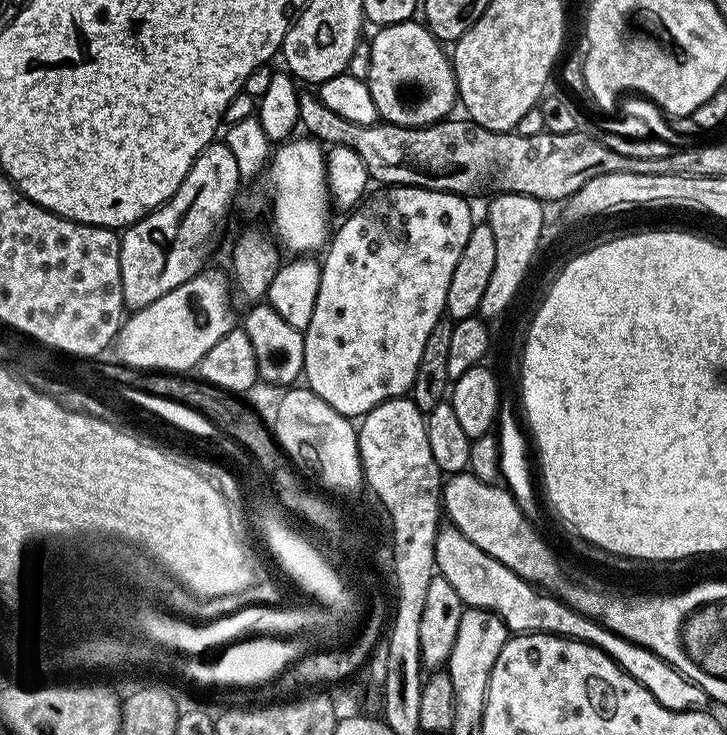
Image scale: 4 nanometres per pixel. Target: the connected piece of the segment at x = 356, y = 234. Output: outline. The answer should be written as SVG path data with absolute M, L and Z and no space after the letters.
M389 187L387 190L376 190L367 197L359 206L351 209L340 229L331 233L322 256L320 265L320 285L318 286L318 302L314 302L314 315L310 317L310 326L303 329L304 333L304 371L303 383L322 402L326 402L338 414L349 418L362 418L374 406L387 400L403 397L414 382L414 374L418 374L418 358L422 358L422 350L426 346L426 338L430 338L430 330L445 315L444 303L446 290L450 290L450 278L454 274L454 266L458 266L458 258L462 249L470 238L470 230L474 227L472 208L467 204L465 197L459 192L439 192L425 188Z

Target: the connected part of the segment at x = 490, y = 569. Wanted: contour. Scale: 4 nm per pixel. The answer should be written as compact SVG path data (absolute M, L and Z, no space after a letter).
M451 526L441 527L436 539L436 571L450 586L454 586L458 598L469 608L481 608L492 612L498 618L504 620L509 633L523 634L525 632L537 632L538 634L550 634L570 638L578 642L593 644L604 651L619 668L634 682L638 682L666 710L675 712L695 712L709 707L710 701L706 690L698 686L694 681L688 680L670 662L658 658L646 646L630 642L622 638L617 632L611 632L598 620L592 620L586 614L574 610L566 601L555 594L549 594L541 590L537 585L528 580L523 580L510 566L502 566L498 558L490 558L466 534L462 534L457 528Z

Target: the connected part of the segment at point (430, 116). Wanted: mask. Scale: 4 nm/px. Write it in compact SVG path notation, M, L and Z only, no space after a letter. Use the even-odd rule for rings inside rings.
M415 19L394 26L386 26L371 37L370 70L368 89L374 98L376 115L381 121L407 128L421 128L424 124L436 124L453 115L452 107L458 104L456 75L452 73L452 62L445 45L423 23Z

